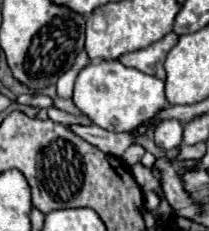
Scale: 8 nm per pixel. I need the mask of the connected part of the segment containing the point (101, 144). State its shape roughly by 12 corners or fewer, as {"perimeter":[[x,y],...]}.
{"perimeter":[[70,124],[70,130],[110,156],[122,156],[132,132]]}

